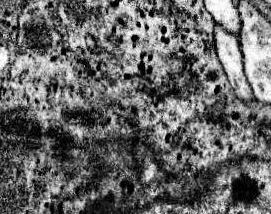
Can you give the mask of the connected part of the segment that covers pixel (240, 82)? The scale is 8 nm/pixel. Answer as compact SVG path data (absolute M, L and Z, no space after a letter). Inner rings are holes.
M216 26L214 40L216 40L216 54L224 66L224 72L230 80L230 86L234 88L234 94L242 102L252 102L254 96L252 96L250 84L246 82L246 76L242 70L242 50L238 46L236 34L230 34L230 32L222 30L220 26Z

